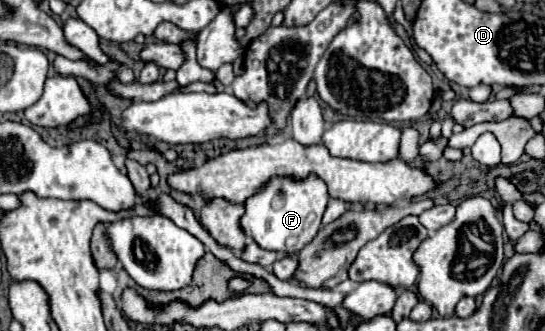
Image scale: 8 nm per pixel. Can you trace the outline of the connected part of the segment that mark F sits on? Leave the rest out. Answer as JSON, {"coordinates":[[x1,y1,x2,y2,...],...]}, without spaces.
{"coordinates":[[315,174,309,178,295,180,289,176,271,178,253,198,245,200,245,214,241,216,241,230,245,236,257,242,263,250,285,250,297,254,307,242,315,238,321,228,321,216,329,202,329,192,325,182]]}

